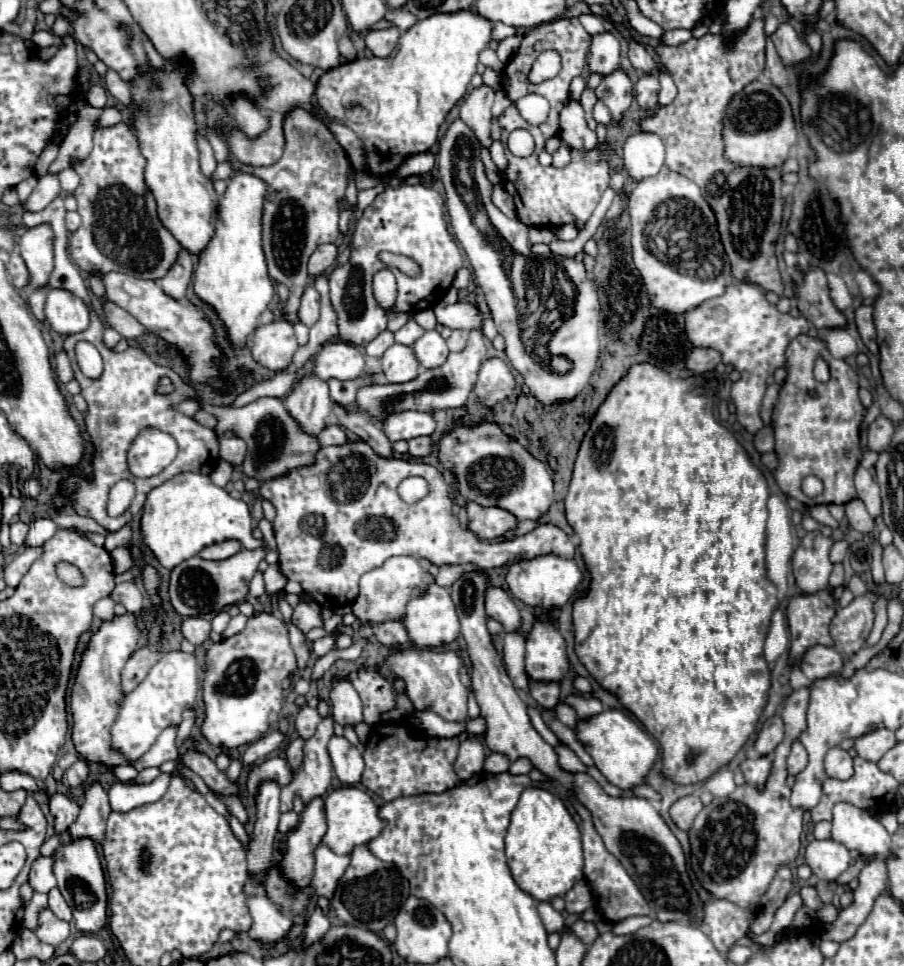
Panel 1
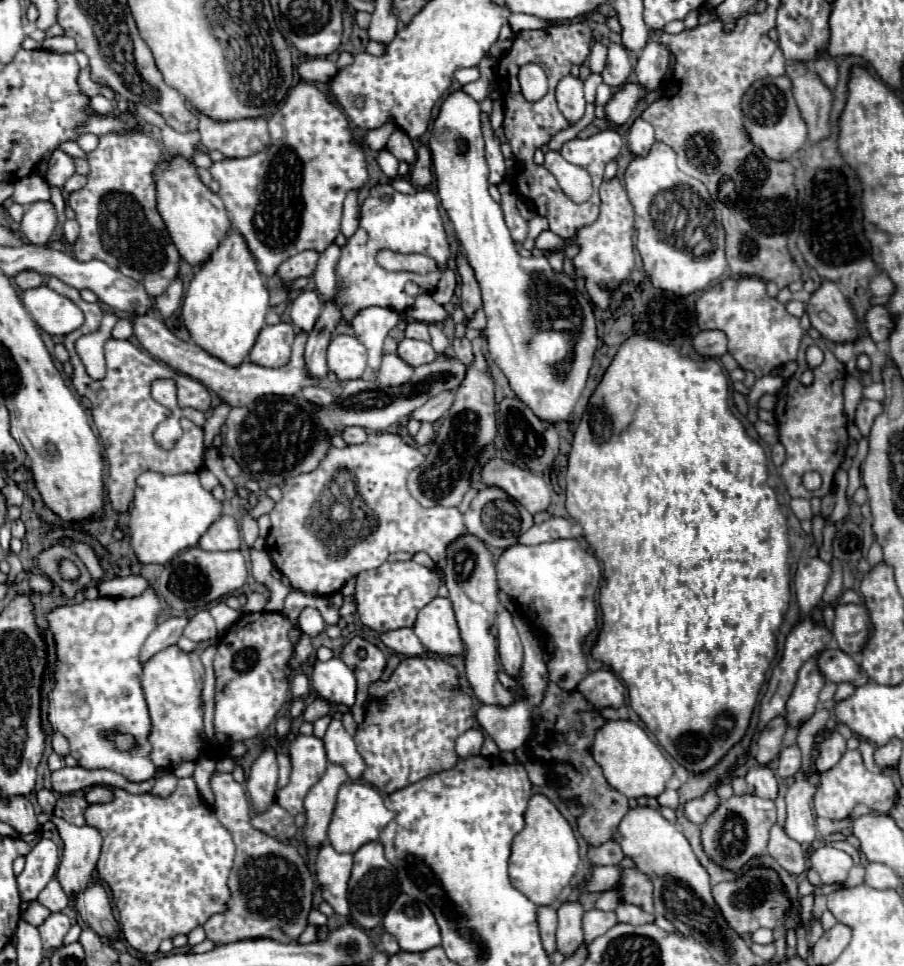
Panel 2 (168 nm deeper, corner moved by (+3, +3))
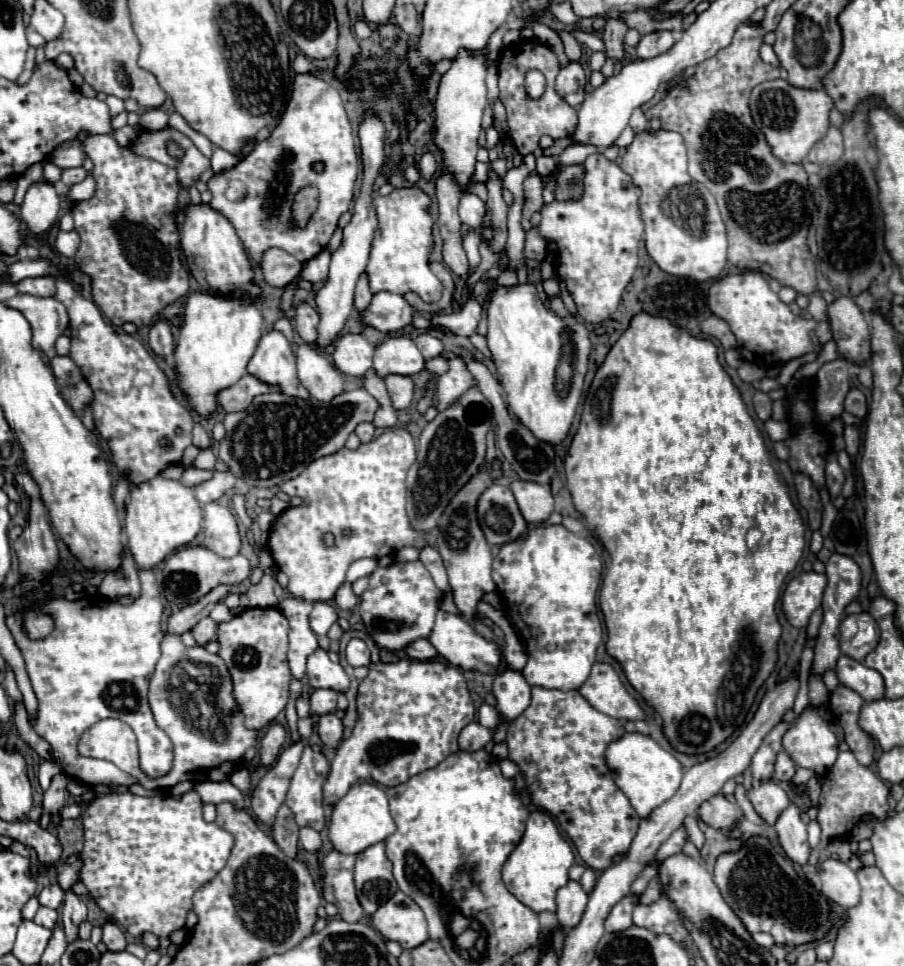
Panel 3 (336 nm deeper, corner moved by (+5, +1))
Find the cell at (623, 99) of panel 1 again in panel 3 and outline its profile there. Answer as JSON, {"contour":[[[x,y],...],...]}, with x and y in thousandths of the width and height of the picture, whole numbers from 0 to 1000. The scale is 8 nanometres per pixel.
{"contour":[[[674,18],[669,32],[667,32],[667,45],[669,45],[669,57],[674,61],[678,61],[680,65],[689,63],[691,53],[689,53],[689,38],[691,38],[694,26],[683,20],[683,18]]]}

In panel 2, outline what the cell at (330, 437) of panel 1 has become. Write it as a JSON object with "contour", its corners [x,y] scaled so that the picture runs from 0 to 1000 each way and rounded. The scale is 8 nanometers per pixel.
{"contour":[[[388,442],[388,444],[382,444],[379,446],[379,454],[390,461],[390,459],[402,459],[406,457],[406,446],[402,442]]]}

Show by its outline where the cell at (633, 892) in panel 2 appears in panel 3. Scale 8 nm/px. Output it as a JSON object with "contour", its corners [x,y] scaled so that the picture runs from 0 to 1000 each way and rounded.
{"contour":[[[722,908],[722,910],[718,912],[718,916],[716,916],[716,922],[707,927],[707,935],[718,937],[718,935],[725,935],[729,929],[731,929],[731,914],[729,914],[727,908]]]}

